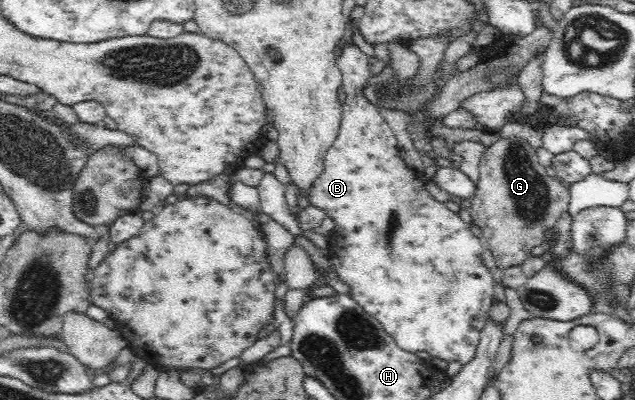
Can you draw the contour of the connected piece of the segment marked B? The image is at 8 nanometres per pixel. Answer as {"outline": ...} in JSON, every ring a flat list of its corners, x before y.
{"outline":[[340,81,340,91,345,96,339,104,340,126,337,129,335,140,323,152,323,172,315,178,309,192,313,206,325,210,326,214,335,221,335,231,328,234,331,239,330,248,319,248,303,235,296,236,295,243,304,248,313,259,317,272,321,274,321,277,317,280,318,284,327,285,332,287,336,293,353,297,353,300,356,300,373,318,381,323,385,333,391,336,403,350,411,352,413,355,417,355,419,352,427,352,431,358,437,358,448,363,469,364,473,360,473,356,477,354,475,344,479,341,479,330,490,321,487,310,497,300,494,296,494,284,497,281,492,270,484,264,482,258,484,244,477,237,477,234,471,232,469,224,465,224,465,220,461,220,463,218,461,214,451,211,428,194,426,188,424,188,427,183,425,177,405,164,403,157,401,157,401,149,397,145,397,139,395,139,394,133,379,113,379,108,371,104,361,90,349,90,349,88,345,88,342,81]]}

